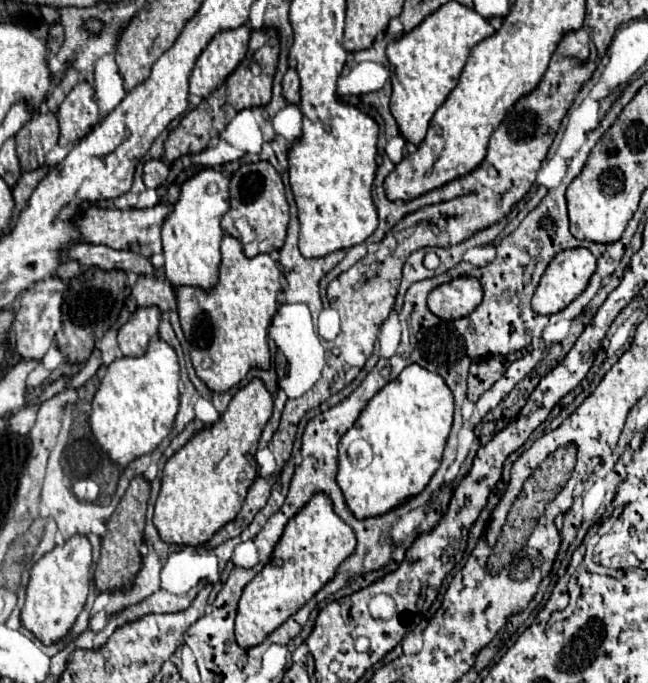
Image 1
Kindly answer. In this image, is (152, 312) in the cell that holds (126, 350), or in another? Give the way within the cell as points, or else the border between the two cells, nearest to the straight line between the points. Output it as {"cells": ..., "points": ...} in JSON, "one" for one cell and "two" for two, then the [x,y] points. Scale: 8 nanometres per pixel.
{"cells":"one","points":[[126,348],[151,326]]}

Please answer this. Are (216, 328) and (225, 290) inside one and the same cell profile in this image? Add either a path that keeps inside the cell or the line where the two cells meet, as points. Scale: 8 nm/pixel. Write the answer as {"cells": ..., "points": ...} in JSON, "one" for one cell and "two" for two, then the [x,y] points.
{"cells":"one","points":[[228,324]]}

